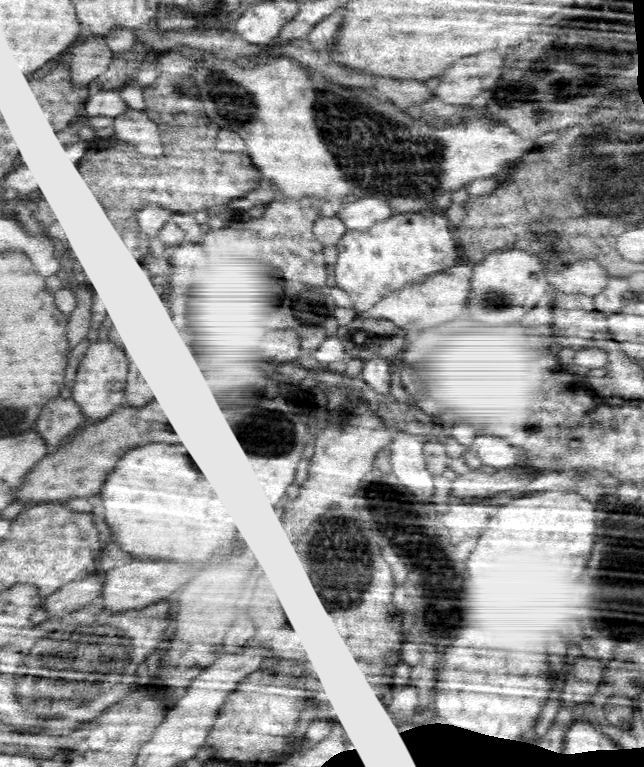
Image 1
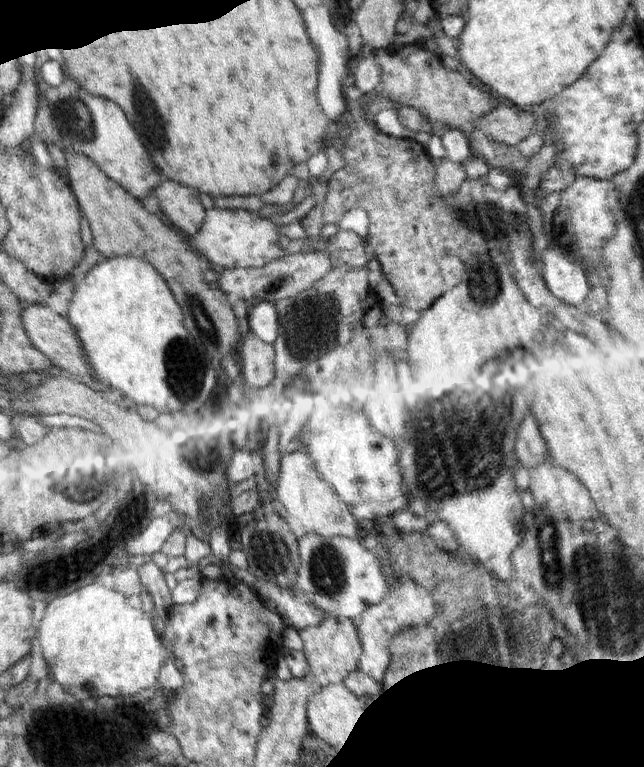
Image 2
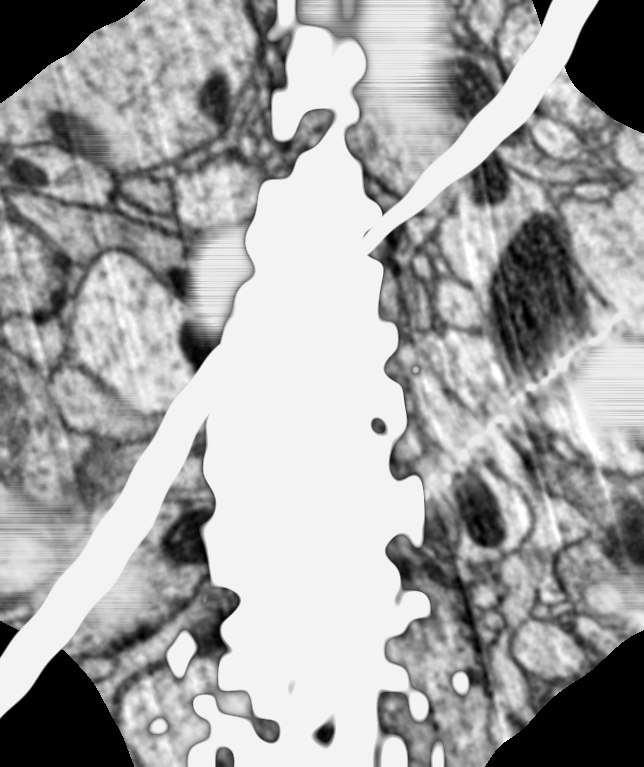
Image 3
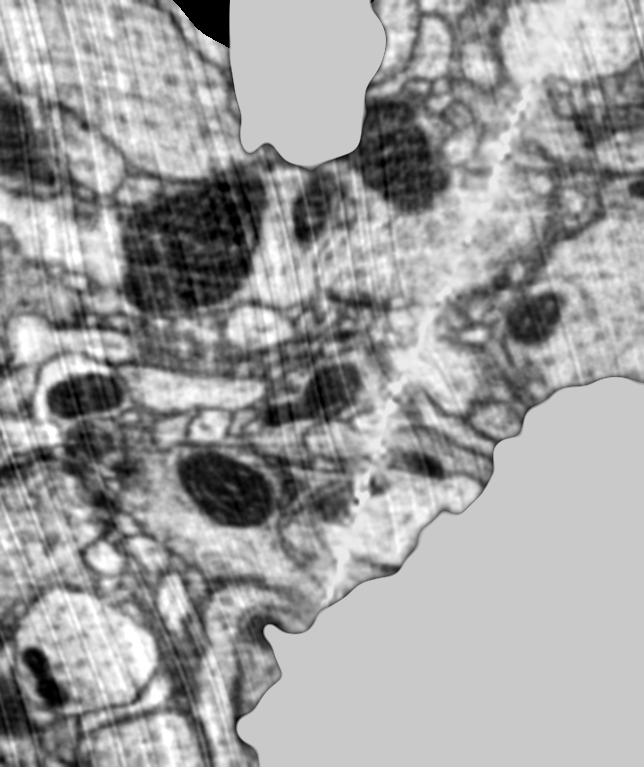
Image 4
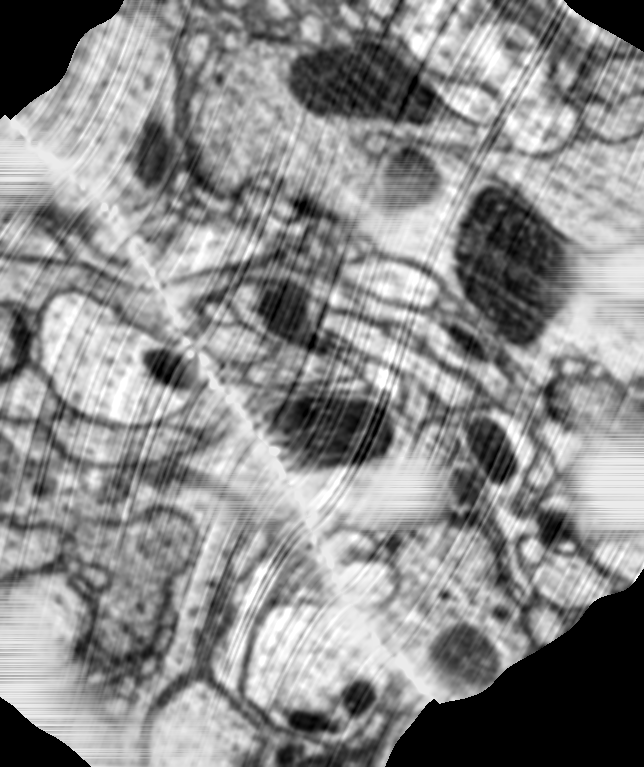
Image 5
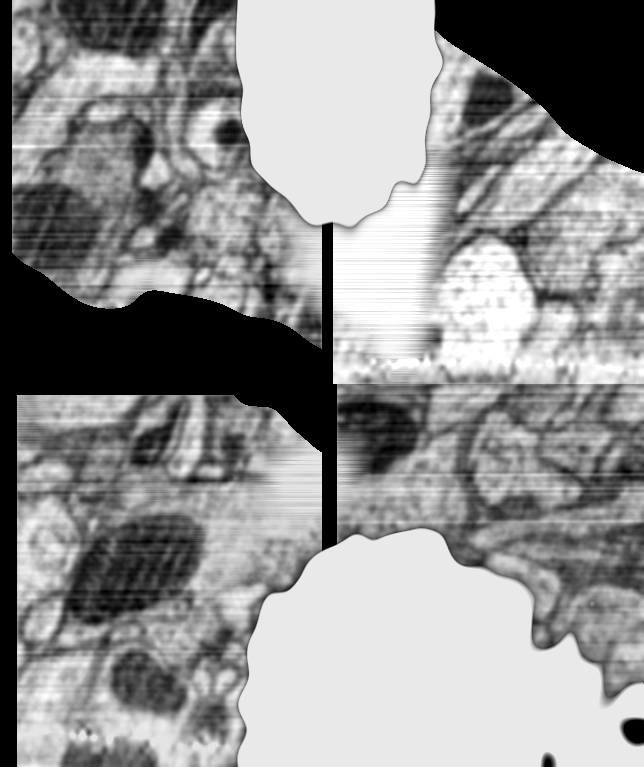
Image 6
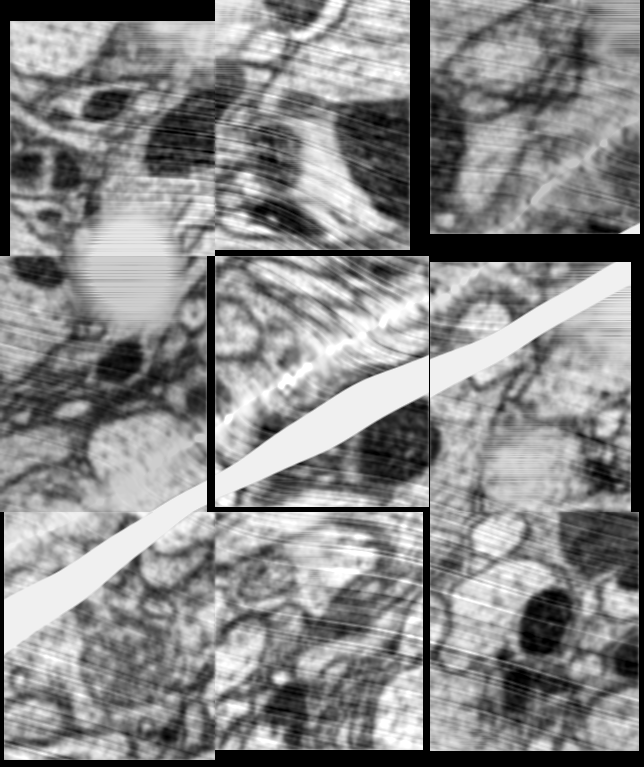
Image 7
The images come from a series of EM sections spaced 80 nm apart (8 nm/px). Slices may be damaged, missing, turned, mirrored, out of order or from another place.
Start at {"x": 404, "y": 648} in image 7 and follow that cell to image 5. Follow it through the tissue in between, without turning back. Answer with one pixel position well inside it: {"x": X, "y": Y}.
{"x": 227, "y": 657}

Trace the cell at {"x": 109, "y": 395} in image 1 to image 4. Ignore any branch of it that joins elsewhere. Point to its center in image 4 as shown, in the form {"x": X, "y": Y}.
{"x": 454, "y": 376}

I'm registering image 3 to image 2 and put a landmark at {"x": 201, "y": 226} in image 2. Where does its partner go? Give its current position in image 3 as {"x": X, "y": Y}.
{"x": 162, "y": 208}

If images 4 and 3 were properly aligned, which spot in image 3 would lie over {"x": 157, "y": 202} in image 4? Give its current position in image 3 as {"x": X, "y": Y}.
{"x": 586, "y": 314}

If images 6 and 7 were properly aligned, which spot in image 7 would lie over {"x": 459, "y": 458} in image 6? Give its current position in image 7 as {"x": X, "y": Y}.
{"x": 362, "y": 530}

